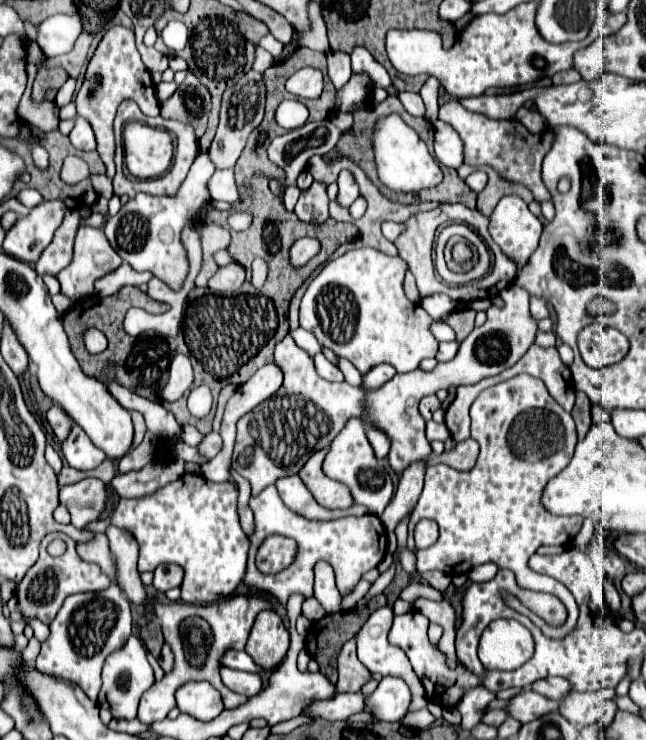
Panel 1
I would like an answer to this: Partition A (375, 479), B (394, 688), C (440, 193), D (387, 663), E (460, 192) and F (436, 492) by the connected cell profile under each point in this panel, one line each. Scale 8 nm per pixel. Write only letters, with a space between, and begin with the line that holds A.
A
B
C E
D
F

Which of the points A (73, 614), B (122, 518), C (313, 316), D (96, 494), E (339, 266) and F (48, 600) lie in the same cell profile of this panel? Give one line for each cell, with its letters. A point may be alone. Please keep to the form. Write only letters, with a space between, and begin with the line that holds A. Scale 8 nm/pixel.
A
B
C E
D
F

